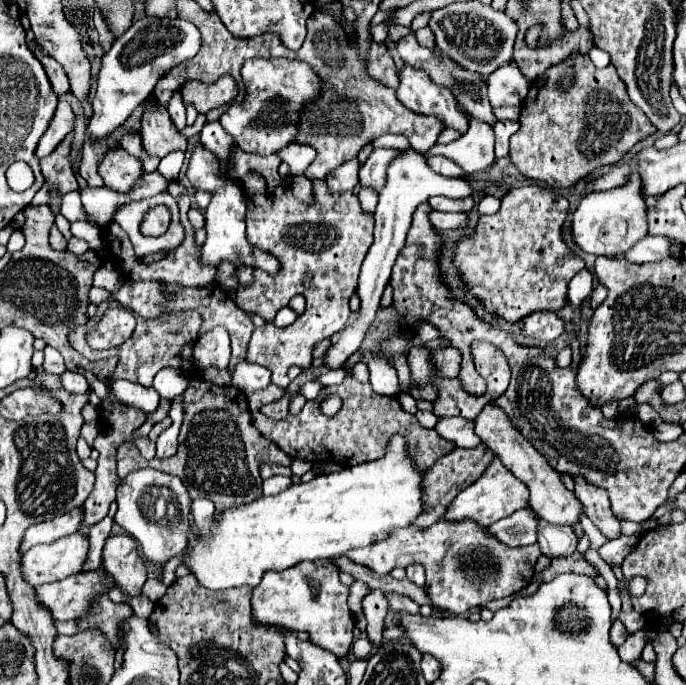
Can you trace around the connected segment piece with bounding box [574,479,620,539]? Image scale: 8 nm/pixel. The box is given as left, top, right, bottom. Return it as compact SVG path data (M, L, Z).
M574 479L574 483L576 483L576 495L584 505L584 513L588 515L588 519L598 527L598 531L606 539L618 539L620 521L614 519L608 507L608 495L604 495L600 487L592 487L590 483L584 483L584 479Z

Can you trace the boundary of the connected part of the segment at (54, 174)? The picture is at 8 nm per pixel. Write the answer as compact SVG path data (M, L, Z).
M74 131L68 133L62 143L40 161L42 167L42 175L46 179L42 191L48 189L58 189L62 195L72 193L72 191L80 191L76 177L72 173L72 165L70 165L70 149L72 149L72 141L74 141Z

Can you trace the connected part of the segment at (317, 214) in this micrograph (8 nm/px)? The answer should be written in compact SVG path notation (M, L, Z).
M236 149L234 177L244 183L244 193L250 203L246 239L250 245L272 253L280 261L280 271L276 275L254 269L256 281L238 291L238 305L248 315L254 313L272 321L278 309L289 304L290 297L298 293L304 295L304 313L290 327L276 329L274 323L266 323L266 327L254 329L246 351L246 361L270 369L272 383L286 389L290 383L286 377L288 367L300 365L308 369L312 363L312 347L346 325L348 299L358 287L358 267L374 241L374 215L362 211L354 191L330 193L324 179L312 179L312 193L319 207L300 203L288 185L284 189L278 177L278 165L280 159L276 155L262 157Z

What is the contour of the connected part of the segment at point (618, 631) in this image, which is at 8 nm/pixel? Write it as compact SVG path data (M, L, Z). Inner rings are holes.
M614 621L612 629L610 629L610 639L612 639L612 643L618 647L618 645L622 645L622 643L626 641L626 637L628 637L628 631L626 631L624 623L622 623L622 621Z

